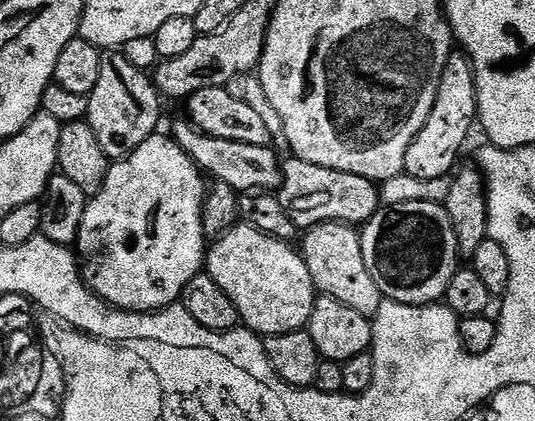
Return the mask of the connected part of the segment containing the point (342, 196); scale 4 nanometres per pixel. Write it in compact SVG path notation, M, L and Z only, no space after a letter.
M287 159L282 163L282 185L276 194L298 228L309 229L321 223L365 225L380 209L379 184L368 177L340 173L340 169L324 169L324 165L312 165L303 159Z

